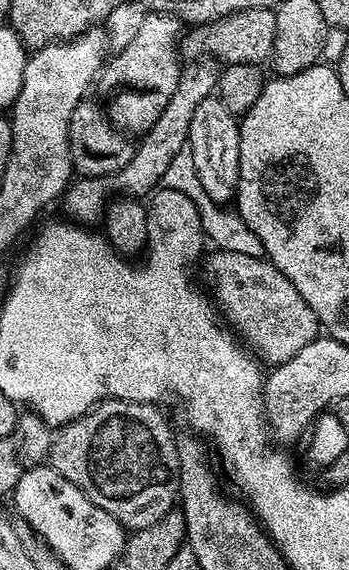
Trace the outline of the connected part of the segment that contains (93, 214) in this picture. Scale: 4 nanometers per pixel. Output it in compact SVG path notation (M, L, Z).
M197 59L182 68L181 78L175 87L175 95L171 95L167 107L163 107L163 115L159 115L159 119L149 128L149 132L144 134L142 141L145 142L134 148L131 163L127 163L127 167L123 167L118 173L112 173L109 177L81 177L74 180L63 194L66 213L64 216L82 226L93 227L96 226L96 221L98 224L104 218L107 202L114 195L141 199L144 198L144 193L152 194L161 185L167 167L171 167L171 159L175 159L179 151L187 148L195 107L199 107L203 99L214 96L219 78L221 69L218 62L212 59Z

